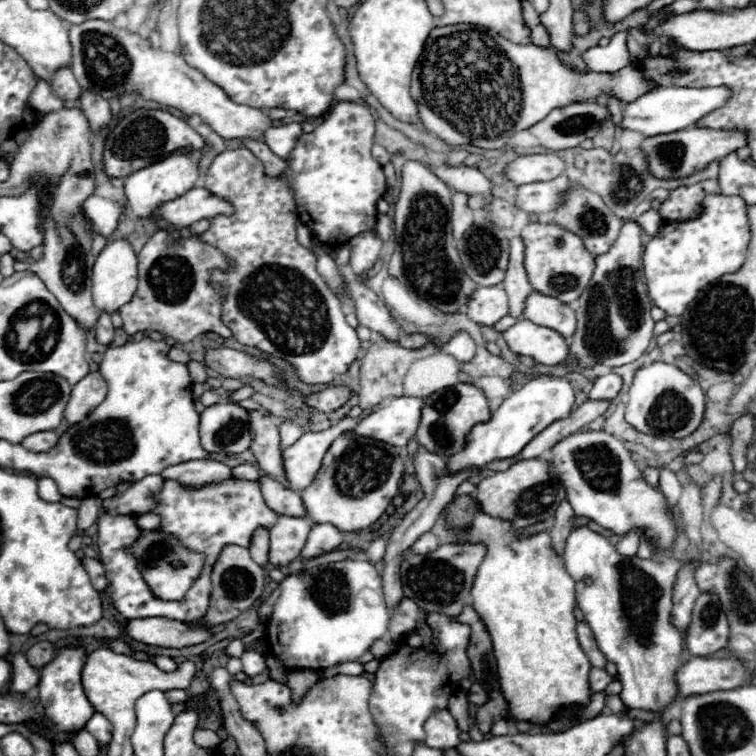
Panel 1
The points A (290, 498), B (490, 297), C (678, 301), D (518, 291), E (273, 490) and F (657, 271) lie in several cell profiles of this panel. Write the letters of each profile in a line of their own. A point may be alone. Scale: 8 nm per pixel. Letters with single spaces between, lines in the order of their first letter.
A E
B
C F
D

